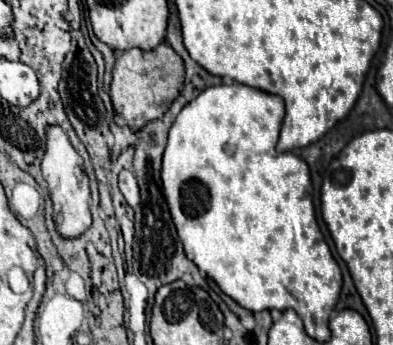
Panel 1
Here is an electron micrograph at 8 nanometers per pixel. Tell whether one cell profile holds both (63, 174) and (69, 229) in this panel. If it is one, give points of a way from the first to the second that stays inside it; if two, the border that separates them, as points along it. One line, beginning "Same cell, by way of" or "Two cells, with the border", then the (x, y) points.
Same cell, by way of (71, 202)

